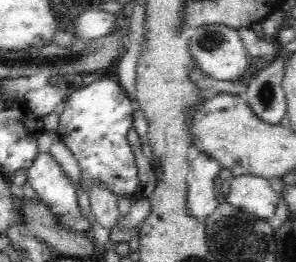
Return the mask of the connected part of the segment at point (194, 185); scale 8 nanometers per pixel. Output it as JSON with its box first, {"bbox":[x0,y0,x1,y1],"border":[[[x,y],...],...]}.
{"bbox":[187,152,223,225],"border":[[[193,152],[188,177],[187,208],[189,214],[197,218],[201,225],[205,224],[208,215],[218,205],[215,180],[220,177],[223,169],[217,159],[209,157],[209,154]]]}

